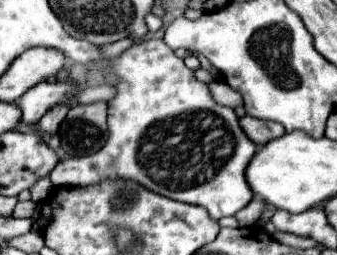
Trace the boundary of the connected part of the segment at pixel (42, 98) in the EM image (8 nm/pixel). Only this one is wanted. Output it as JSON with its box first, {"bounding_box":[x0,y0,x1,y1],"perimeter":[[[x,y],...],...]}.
{"bounding_box":[16,81,74,125],"perimeter":[[[42,81],[36,87],[28,89],[18,101],[16,105],[22,109],[22,123],[32,125],[38,123],[40,117],[54,105],[62,103],[62,101],[72,101],[74,103],[74,93],[72,87],[66,83],[48,83]]]}

